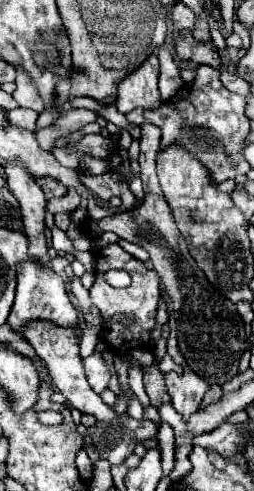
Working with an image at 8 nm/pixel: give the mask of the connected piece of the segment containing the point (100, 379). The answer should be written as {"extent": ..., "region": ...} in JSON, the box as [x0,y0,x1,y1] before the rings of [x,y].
{"extent":[83,354,111,394],"region":[[[93,354],[91,358],[85,358],[83,362],[85,362],[85,376],[87,376],[89,386],[91,386],[97,394],[108,388],[111,374],[109,374],[103,358],[101,358],[99,354]]]}

